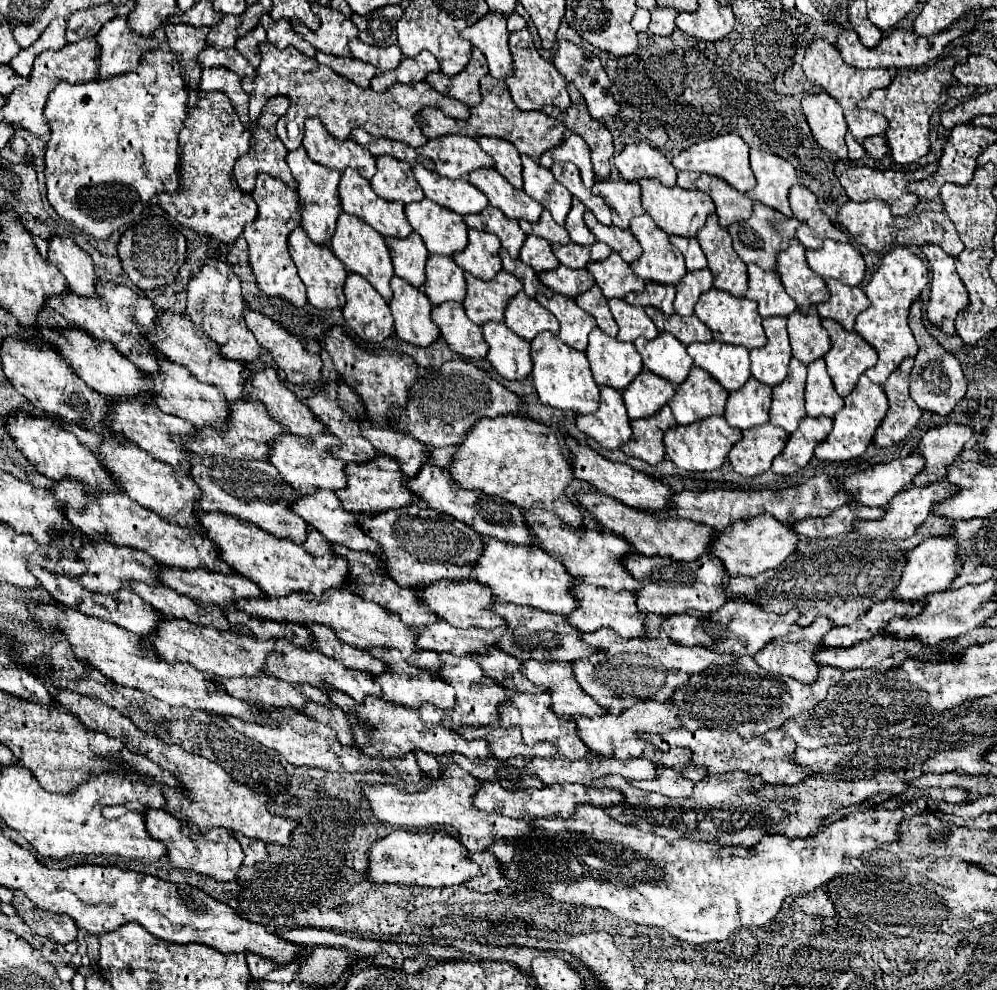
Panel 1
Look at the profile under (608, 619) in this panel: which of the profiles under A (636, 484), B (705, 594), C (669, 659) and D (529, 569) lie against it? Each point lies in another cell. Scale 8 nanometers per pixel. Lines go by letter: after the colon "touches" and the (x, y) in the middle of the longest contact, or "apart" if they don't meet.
A: apart
B: touches (636, 605)
C: touches (615, 631)
D: touches (573, 599)

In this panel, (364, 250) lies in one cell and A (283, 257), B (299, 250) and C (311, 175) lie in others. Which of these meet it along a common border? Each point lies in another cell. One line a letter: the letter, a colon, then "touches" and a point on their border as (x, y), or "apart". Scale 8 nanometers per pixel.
A: apart
B: touches (338, 258)
C: touches (335, 228)

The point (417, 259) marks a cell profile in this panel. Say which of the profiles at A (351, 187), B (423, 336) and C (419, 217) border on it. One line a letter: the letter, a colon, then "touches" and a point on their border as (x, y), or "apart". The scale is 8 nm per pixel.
A: touches (399, 237)
B: touches (407, 281)
C: touches (422, 240)

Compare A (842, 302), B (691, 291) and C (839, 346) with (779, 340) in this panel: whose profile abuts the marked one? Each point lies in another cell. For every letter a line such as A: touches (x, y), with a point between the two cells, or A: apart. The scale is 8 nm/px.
A: apart
B: apart
C: apart

